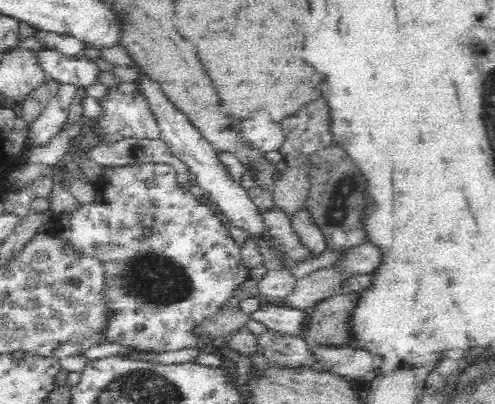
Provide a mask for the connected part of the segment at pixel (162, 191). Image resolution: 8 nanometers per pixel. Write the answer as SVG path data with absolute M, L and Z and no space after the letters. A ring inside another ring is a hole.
M146 163L142 165L130 165L130 166L117 166L117 167L105 167L104 170L104 184L100 184L98 192L96 193L95 203L90 205L81 205L77 209L71 211L64 211L59 215L60 222L58 222L58 228L54 230L62 230L64 235L67 236L72 246L75 246L76 250L79 250L79 254L99 255L99 258L103 259L106 265L103 266L103 270L107 275L107 294L110 294L110 307L114 310L115 317L111 320L110 325L107 326L107 332L103 334L103 342L118 343L136 351L145 352L166 352L173 350L180 350L183 348L197 347L201 350L210 350L217 342L223 342L223 339L216 341L211 336L201 336L197 334L195 330L210 316L214 316L231 298L237 295L239 286L250 280L250 268L244 266L242 262L242 256L240 256L240 246L236 246L236 242L228 236L228 230L222 225L220 218L218 218L218 212L215 207L211 207L209 204L201 202L201 195L194 188L180 188L178 186L178 180L176 180L178 172L172 168L172 166L164 163ZM148 200L156 200L157 205L150 208ZM145 211L152 211L153 216L156 218L155 225L150 227L151 234L146 236L143 231L142 222L138 216Z

